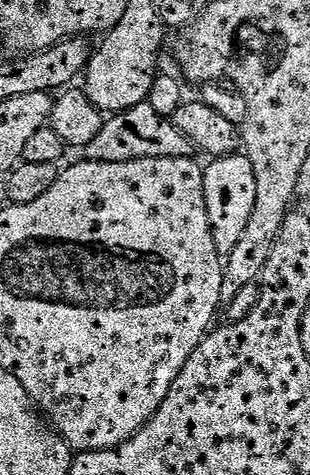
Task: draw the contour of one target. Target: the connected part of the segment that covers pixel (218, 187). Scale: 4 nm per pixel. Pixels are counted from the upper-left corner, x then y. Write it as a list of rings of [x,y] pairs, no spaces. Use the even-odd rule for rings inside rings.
[[[246,154],[233,156],[217,156],[203,170],[205,186],[205,202],[209,210],[209,222],[213,229],[213,242],[217,242],[220,254],[229,254],[237,242],[241,242],[241,234],[245,234],[245,226],[249,226],[249,218],[253,215],[253,202],[257,202],[257,178],[253,170],[253,162]]]

